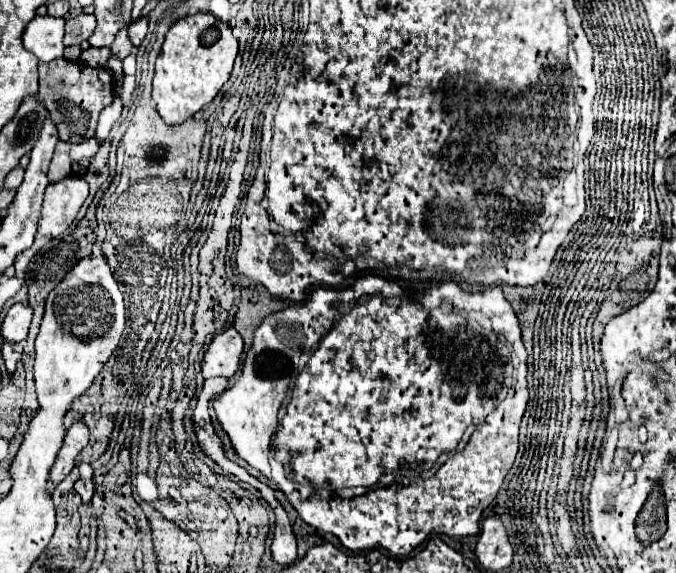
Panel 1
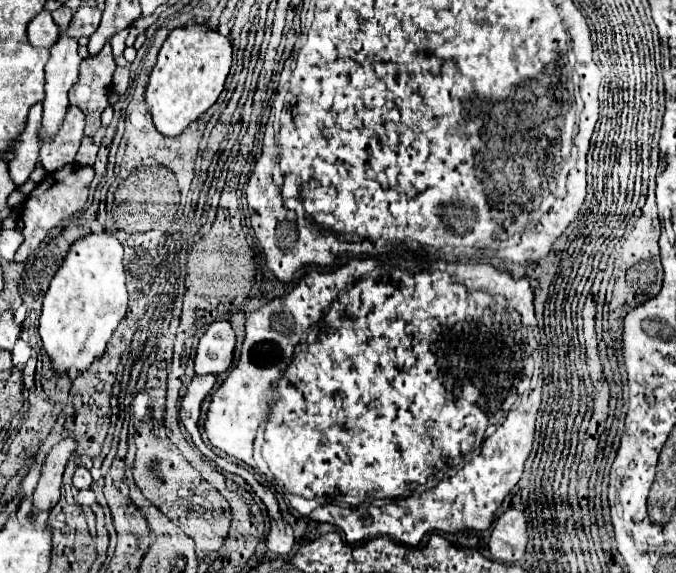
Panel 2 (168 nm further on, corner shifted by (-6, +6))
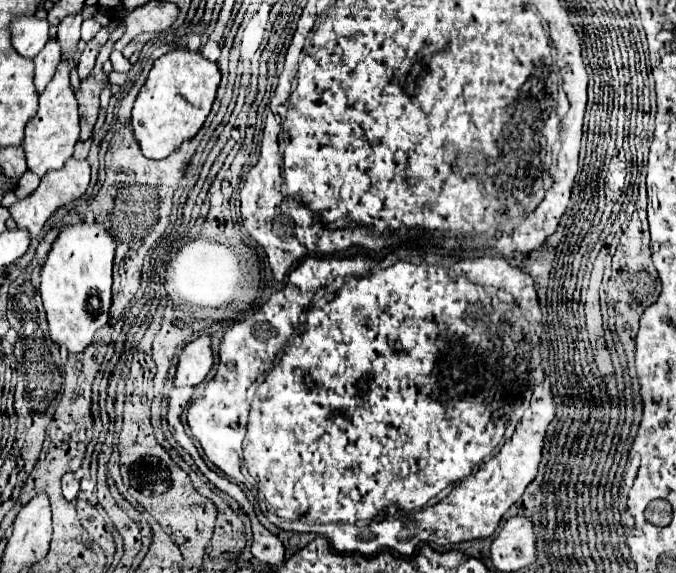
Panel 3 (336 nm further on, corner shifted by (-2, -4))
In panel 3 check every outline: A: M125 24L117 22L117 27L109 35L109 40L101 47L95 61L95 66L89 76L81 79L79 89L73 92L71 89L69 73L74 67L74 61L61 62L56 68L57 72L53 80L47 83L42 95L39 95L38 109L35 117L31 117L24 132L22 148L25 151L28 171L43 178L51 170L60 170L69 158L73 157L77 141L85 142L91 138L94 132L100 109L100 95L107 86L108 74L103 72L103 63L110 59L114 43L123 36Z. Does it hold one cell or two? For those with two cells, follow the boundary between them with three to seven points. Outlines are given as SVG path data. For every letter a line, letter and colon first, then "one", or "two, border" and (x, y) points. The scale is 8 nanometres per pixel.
A: two, border (74, 92), (79, 117), (80, 140)

